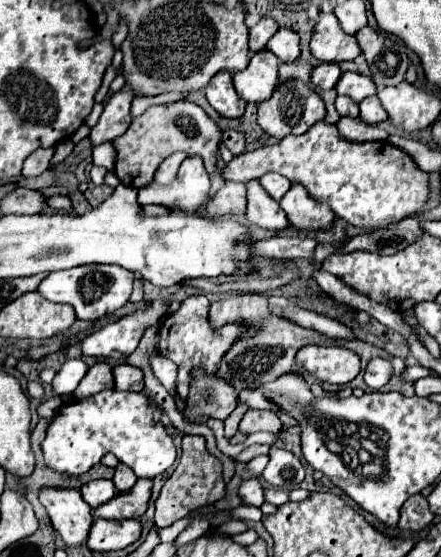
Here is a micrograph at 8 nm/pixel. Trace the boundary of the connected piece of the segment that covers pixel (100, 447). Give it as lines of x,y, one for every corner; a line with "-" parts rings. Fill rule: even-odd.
103,391
87,401
73,401
59,409
59,415
47,429
41,443
45,465
67,475
83,475
101,461
105,453
113,453
121,463
129,465
137,477
149,477
167,471
175,461
175,445
161,423
161,411
143,393

